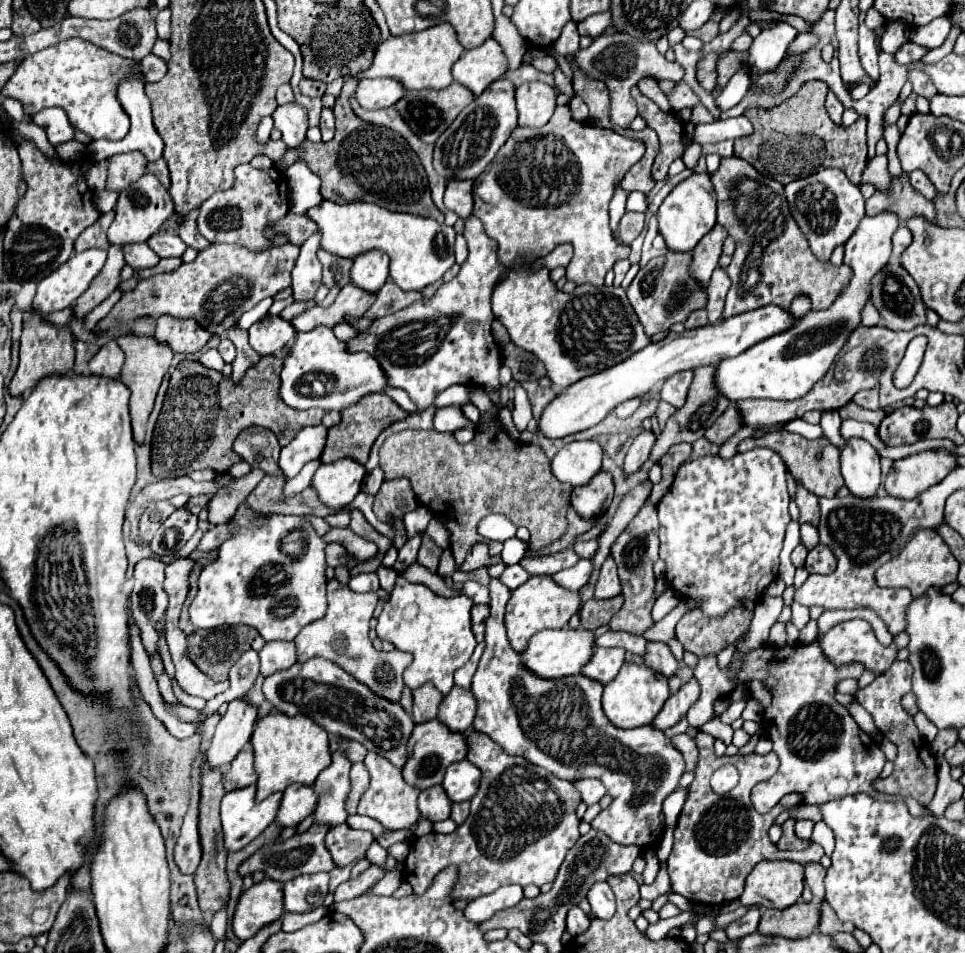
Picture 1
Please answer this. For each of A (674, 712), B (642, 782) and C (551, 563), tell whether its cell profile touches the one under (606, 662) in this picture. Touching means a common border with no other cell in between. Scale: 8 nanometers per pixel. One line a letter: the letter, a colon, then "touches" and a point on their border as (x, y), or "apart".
A: apart
B: touches (592, 679)
C: apart

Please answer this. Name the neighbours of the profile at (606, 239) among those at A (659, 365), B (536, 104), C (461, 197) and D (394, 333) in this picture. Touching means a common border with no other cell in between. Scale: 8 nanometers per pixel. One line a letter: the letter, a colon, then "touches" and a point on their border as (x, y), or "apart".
A: apart
B: touches (542, 125)
C: touches (472, 196)
D: touches (490, 238)

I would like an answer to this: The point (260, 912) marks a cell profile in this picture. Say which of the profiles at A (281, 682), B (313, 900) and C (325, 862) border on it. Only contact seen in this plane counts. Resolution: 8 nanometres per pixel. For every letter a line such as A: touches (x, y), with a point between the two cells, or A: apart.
A: apart
B: touches (283, 898)
C: touches (273, 880)

